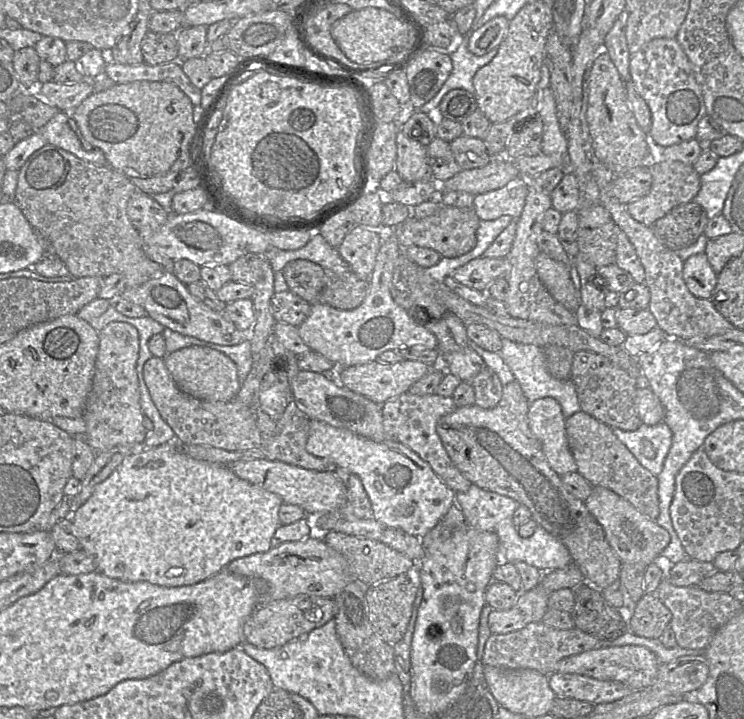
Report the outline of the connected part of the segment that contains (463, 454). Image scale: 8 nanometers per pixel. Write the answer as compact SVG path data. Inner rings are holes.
M514 379L504 386L502 398L494 408L484 409L476 404L458 407L439 419L436 430L451 461L466 479L481 489L509 497L526 506L536 523L568 549L572 562L582 571L587 581L585 583L602 590L619 580L622 562L610 547L603 528L588 511L585 502L569 493L561 476L550 467L540 442L529 429L529 406L520 384Z

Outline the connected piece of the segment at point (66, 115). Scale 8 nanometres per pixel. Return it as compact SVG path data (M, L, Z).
M59 111L39 132L53 144L87 162L108 166L103 152L85 144L74 130L71 112Z

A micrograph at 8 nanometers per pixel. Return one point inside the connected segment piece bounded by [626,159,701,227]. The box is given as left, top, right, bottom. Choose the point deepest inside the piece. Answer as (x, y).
(674, 183)

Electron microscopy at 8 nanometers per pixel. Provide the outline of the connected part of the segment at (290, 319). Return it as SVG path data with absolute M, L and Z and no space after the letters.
M288 290L275 292L270 300L270 308L276 322L299 327L309 316L311 304Z

